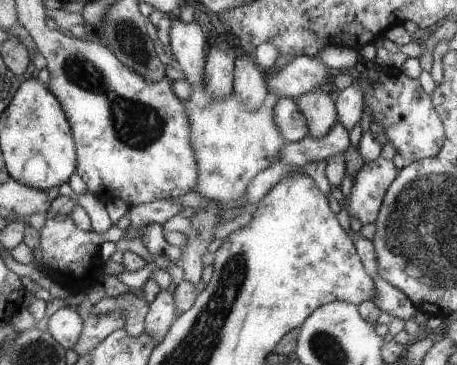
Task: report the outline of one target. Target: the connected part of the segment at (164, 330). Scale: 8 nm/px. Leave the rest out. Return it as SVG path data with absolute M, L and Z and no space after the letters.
M160 289L145 318L145 333L154 338L154 348L166 338L172 323L177 319L174 297L168 289Z

